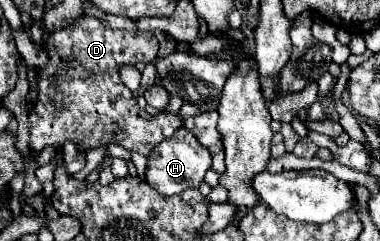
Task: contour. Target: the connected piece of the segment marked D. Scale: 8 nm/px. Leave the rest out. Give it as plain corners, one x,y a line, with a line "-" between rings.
82,16
74,24
66,26
64,30
52,32
44,42
44,50
50,54
50,62
40,68
38,80
38,98
34,102
34,110
30,112
30,148
40,152
44,146
58,146
64,144
66,138
80,142
84,150
98,148
102,144
120,144
130,152
138,152
148,156
156,144
170,138
184,120
178,114
164,114
150,116
136,104
132,92
120,82
118,68
122,64
136,64
136,62
150,62
158,56
158,40
152,32
128,32
128,30
110,30
100,20
92,16

